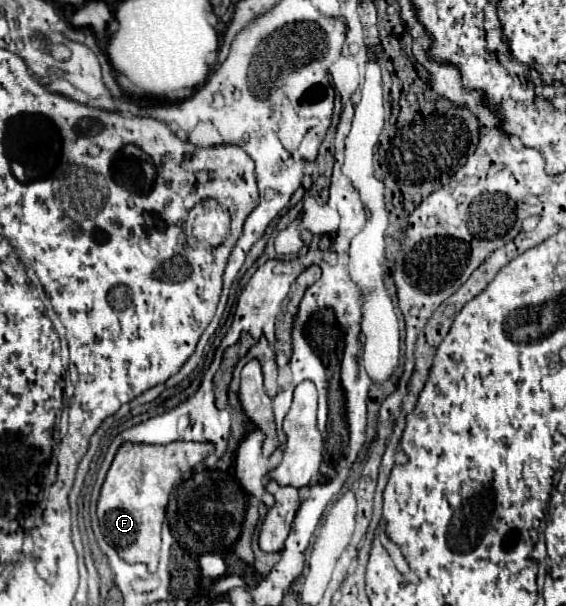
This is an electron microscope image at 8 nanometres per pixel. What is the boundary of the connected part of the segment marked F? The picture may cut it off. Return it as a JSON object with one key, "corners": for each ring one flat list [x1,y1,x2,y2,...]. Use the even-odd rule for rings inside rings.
{"corners":[[122,442,102,484,96,514,106,542,116,548,124,562,142,562,150,572,156,570,160,558,160,526,168,496,182,482,182,474,212,452,212,442,170,442,166,446]]}

